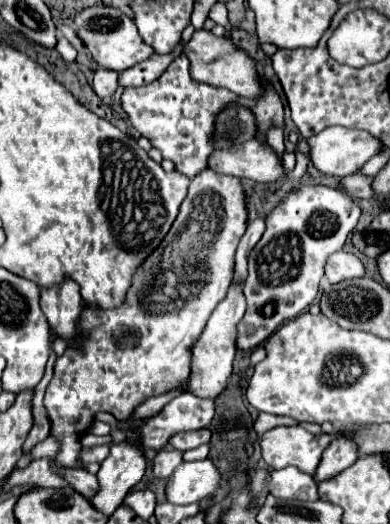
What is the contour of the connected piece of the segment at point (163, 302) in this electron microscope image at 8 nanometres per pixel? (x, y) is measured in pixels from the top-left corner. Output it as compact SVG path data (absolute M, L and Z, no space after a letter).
M206 168L190 182L188 196L184 198L168 236L164 236L162 244L158 244L158 248L154 248L154 252L140 264L138 272L134 272L130 292L126 292L126 304L106 312L102 312L102 308L82 308L78 328L82 328L86 340L82 342L82 348L66 348L66 352L56 360L54 378L44 396L44 406L52 422L50 434L62 442L56 458L58 464L82 466L78 464L78 456L72 456L72 446L78 446L80 434L90 428L92 414L110 412L114 418L126 420L146 398L166 394L190 376L190 348L198 340L218 302L222 302L222 296L226 296L234 274L234 252L244 230L246 204L240 180Z

